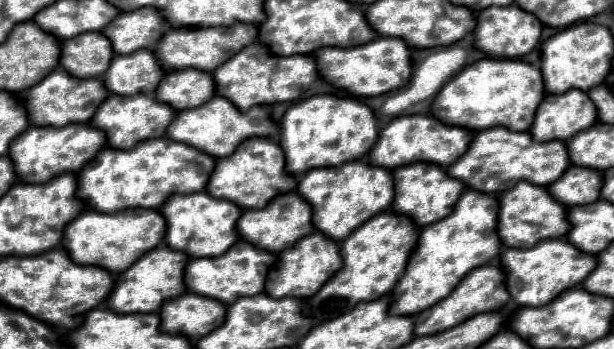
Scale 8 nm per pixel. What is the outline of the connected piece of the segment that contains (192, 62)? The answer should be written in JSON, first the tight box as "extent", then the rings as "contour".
{"extent":[154,22,258,72],"contour":[[[236,22],[232,26],[218,26],[218,28],[170,28],[162,42],[154,48],[154,54],[158,56],[160,64],[166,70],[184,70],[184,68],[196,68],[204,72],[214,72],[222,62],[238,54],[242,46],[248,46],[258,38],[258,26],[256,24],[244,24]]]}

